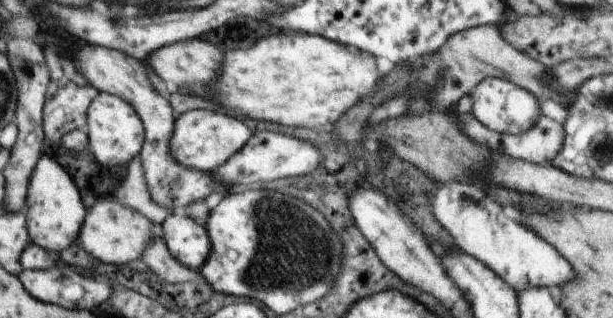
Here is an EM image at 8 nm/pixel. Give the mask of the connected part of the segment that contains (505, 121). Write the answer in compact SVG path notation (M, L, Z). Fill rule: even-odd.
M488 77L480 81L469 94L473 100L472 111L474 116L485 127L500 134L517 134L527 131L538 120L539 101L527 90L515 85L506 79Z

